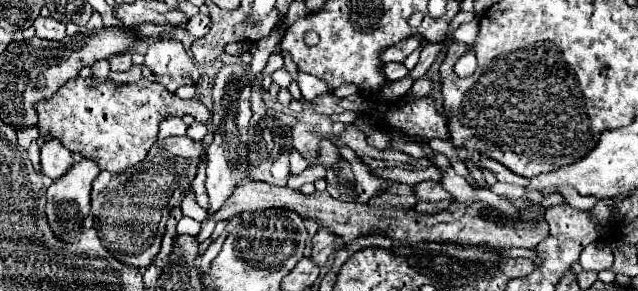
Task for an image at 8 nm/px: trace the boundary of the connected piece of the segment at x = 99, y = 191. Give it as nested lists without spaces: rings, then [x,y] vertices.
[[[188,136],[182,138],[166,138],[164,142],[156,142],[150,148],[150,154],[146,156],[146,188],[142,186],[132,186],[126,188],[126,180],[120,174],[112,174],[112,172],[100,172],[98,178],[92,182],[92,216],[94,216],[94,228],[98,230],[98,236],[102,240],[102,244],[122,262],[134,266],[134,268],[146,268],[152,264],[154,256],[160,250],[160,240],[162,234],[166,230],[166,222],[168,222],[168,214],[170,210],[182,202],[184,194],[190,188],[190,182],[196,176],[196,166],[200,162],[200,152],[202,152],[202,144],[190,140]]]

